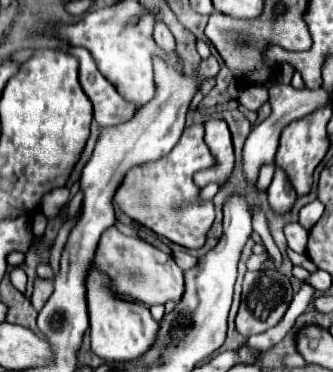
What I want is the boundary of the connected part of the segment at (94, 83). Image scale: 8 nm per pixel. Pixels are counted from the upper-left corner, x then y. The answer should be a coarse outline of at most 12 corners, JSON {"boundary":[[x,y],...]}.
{"boundary":[[87,49],[79,59],[79,81],[93,103],[99,125],[121,125],[135,107],[123,101],[98,70]]}

